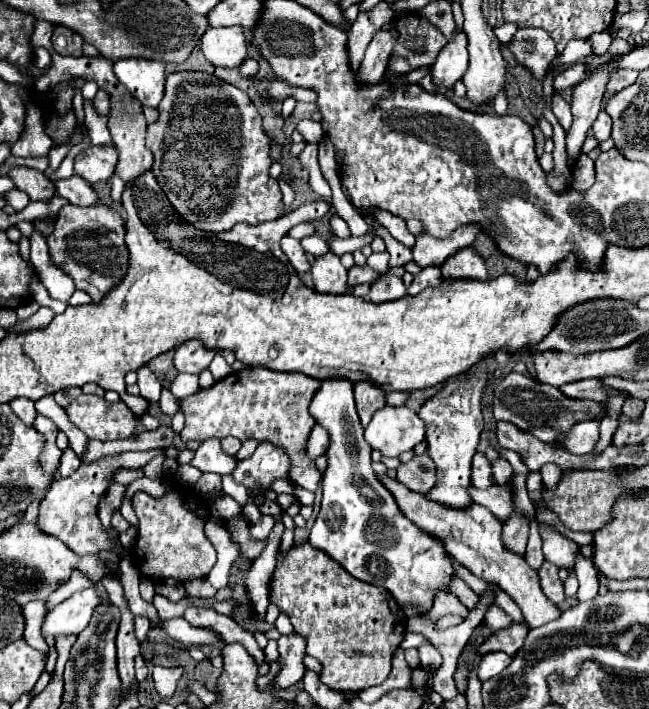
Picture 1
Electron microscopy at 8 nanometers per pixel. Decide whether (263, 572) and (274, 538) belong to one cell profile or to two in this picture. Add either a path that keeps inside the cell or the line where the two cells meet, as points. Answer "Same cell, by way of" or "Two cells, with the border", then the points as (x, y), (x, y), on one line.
Same cell, by way of (267, 555)

